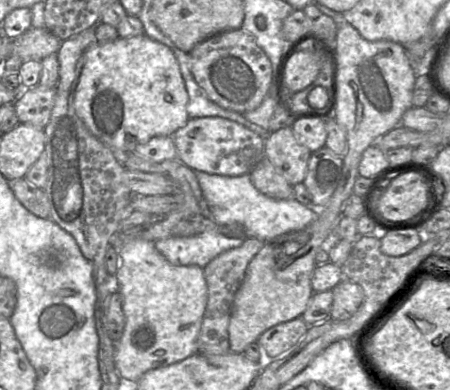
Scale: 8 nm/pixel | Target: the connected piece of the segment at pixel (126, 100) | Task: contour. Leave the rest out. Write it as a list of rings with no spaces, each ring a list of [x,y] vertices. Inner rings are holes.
[[[146,34],[119,37],[106,43],[95,42],[84,53],[74,95],[75,112],[89,131],[117,156],[134,152],[137,145],[145,144],[153,137],[173,136],[190,119],[187,103],[188,94],[174,53]]]

